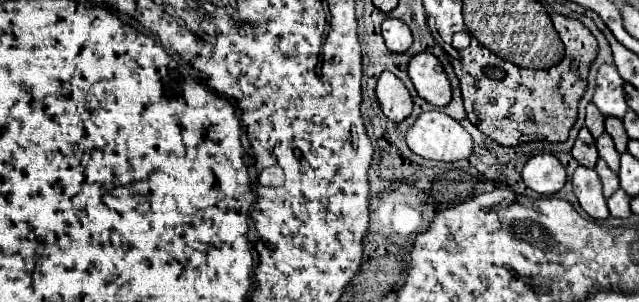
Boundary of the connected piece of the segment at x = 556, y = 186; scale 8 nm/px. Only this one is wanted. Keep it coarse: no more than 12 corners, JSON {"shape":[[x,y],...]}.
{"shape":[[540,153],[522,169],[524,183],[552,195],[564,187],[566,169]]}

